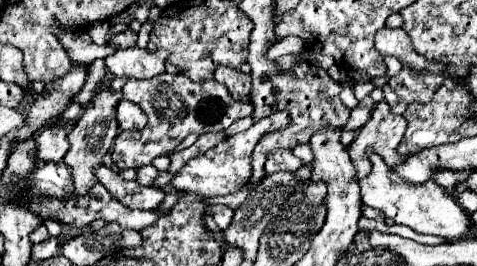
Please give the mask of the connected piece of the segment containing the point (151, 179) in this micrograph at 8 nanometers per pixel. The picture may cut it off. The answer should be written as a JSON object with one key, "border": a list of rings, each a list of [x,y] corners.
{"border":[[[143,166],[137,168],[137,182],[143,186],[155,186],[155,180],[159,176],[159,170],[155,166]]]}

